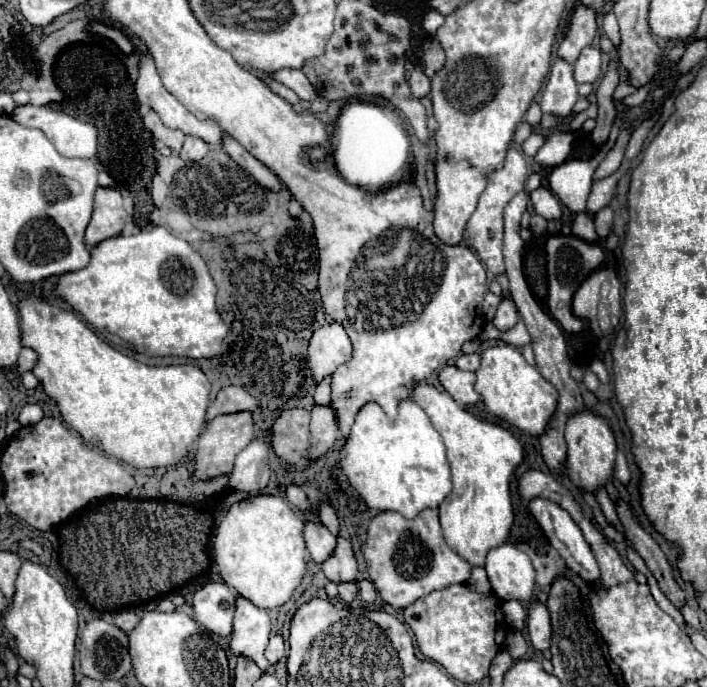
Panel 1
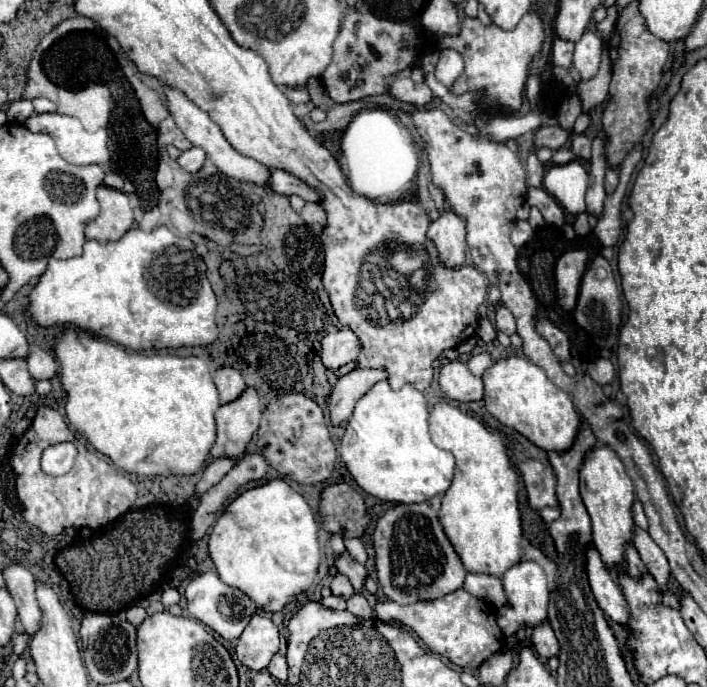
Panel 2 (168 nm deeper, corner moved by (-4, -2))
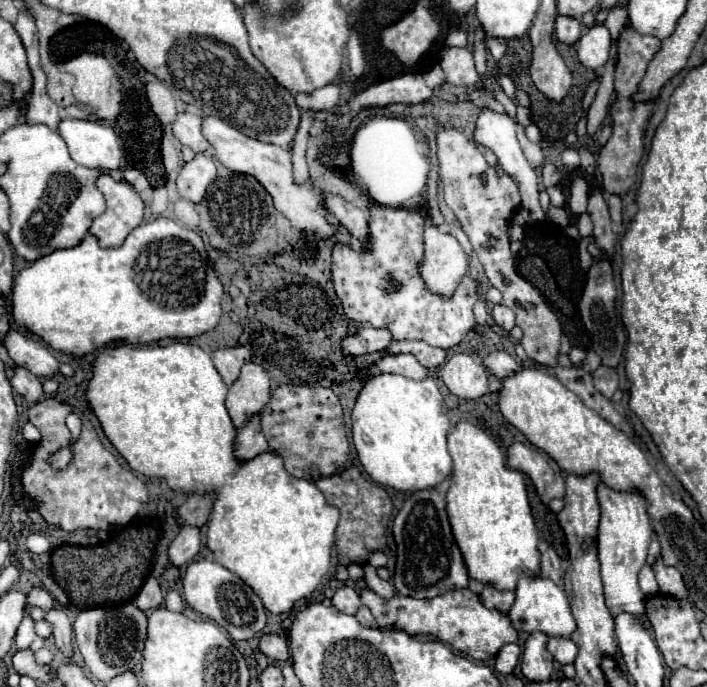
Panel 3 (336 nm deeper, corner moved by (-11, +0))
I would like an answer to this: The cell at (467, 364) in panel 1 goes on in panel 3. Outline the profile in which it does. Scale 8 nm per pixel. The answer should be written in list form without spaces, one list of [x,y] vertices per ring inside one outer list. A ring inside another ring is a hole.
[[[492,351],[488,357],[484,357],[482,365],[488,367],[500,379],[504,379],[504,377],[508,377],[508,375],[512,375],[512,373],[522,369],[522,365],[516,363],[506,351]]]

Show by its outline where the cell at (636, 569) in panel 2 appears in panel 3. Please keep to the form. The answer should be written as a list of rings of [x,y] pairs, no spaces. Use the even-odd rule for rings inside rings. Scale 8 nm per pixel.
[[[644,565],[644,569],[640,571],[640,587],[642,587],[642,591],[644,591],[648,597],[658,593],[658,583],[656,583],[654,571],[652,571],[650,567],[646,567],[646,565]]]

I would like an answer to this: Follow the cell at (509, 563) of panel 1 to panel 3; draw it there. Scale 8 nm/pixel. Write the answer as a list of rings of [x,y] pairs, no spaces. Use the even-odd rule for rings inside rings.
[[[540,575],[520,577],[518,587],[516,587],[516,601],[510,609],[510,619],[516,631],[526,631],[526,633],[542,631],[552,637],[570,637],[576,629],[576,621],[570,611],[570,603],[564,595],[564,589],[560,589],[554,581],[544,579]]]

